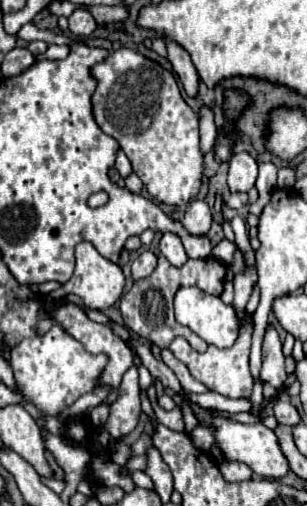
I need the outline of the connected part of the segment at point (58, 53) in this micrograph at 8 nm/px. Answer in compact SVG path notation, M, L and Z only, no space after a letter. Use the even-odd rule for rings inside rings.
M49 44L47 52L37 55L36 61L40 61L43 59L48 59L48 60L63 59L68 56L68 53L69 53L68 45Z

